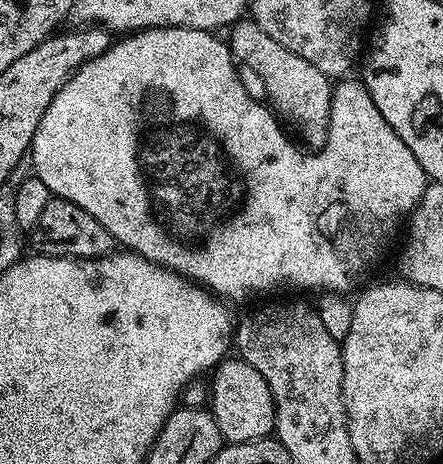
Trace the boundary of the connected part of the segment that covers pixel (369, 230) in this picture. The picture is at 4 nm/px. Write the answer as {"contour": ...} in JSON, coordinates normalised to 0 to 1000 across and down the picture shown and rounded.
{"contour":[[[348,56],[343,65],[293,71],[275,80],[282,82],[275,91],[257,88],[246,106],[190,134],[147,175],[142,190],[124,198],[124,216],[115,216],[106,241],[97,241],[97,259],[88,259],[88,276],[79,276],[70,317],[72,373],[106,397],[113,420],[160,431],[160,440],[178,440],[187,457],[205,457],[205,466],[214,466],[214,474],[242,491],[257,524],[275,522],[284,541],[323,552],[352,573],[388,582],[393,591],[409,593],[501,647],[544,651],[569,634],[589,634],[596,625],[616,625],[634,614],[682,616],[688,625],[718,616],[725,629],[786,636],[786,625],[801,623],[822,603],[824,591],[837,588],[842,571],[867,552],[869,528],[894,500],[896,485],[905,476],[912,481],[950,438],[964,386],[946,345],[937,345],[928,319],[901,302],[892,276],[865,259],[856,233],[847,233],[847,216],[837,216],[815,181],[799,190],[797,211],[779,211],[772,220],[767,213],[765,220],[770,315],[754,323],[725,323],[718,332],[686,332],[668,323],[659,302],[634,282],[625,265],[628,248],[596,218],[578,220],[562,205],[560,190],[544,179],[546,153],[526,123],[526,110],[517,106],[515,88],[499,84],[497,91],[490,80],[488,71],[467,65]]]}

